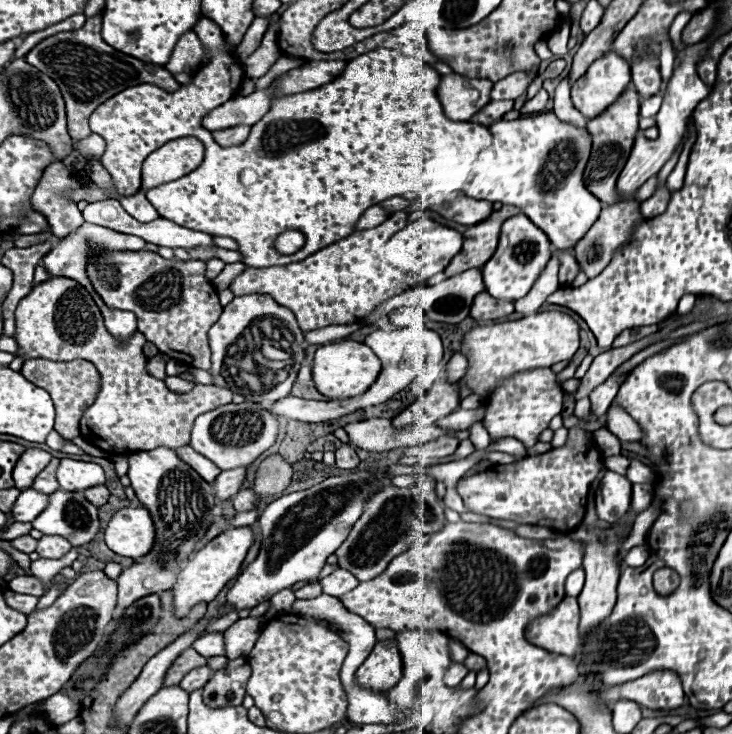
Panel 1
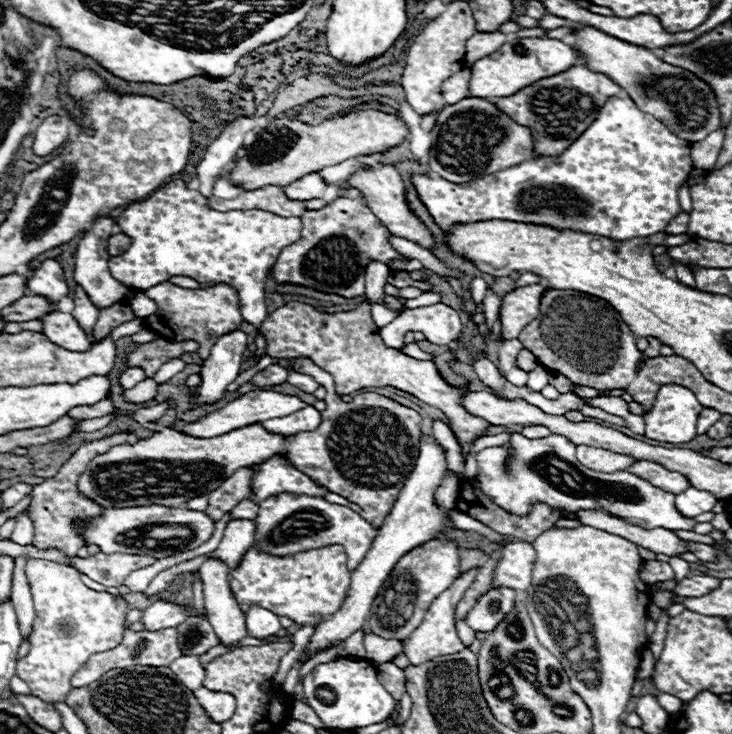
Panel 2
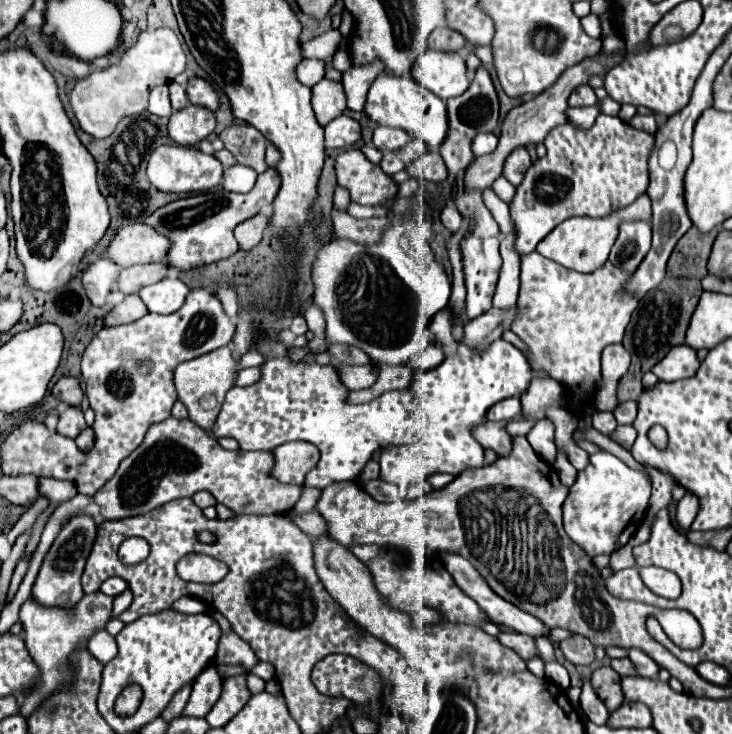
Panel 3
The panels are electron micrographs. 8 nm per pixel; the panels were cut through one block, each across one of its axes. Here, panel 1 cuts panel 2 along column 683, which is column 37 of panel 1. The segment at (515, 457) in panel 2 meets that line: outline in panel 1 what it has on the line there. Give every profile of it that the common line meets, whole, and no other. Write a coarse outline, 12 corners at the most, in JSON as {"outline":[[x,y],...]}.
{"outline":[[56,490],[32,520],[42,534],[88,544],[96,506],[82,492]]}

